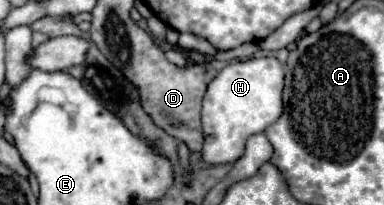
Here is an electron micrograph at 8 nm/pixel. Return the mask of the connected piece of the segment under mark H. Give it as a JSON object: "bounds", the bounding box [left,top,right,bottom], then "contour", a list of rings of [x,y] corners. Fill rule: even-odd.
{"bounds":[202,58,284,164],"contour":[[[252,58],[244,62],[234,62],[222,68],[214,82],[206,88],[202,100],[202,128],[204,128],[204,150],[202,160],[206,164],[232,164],[244,154],[246,138],[258,132],[264,132],[270,124],[274,124],[282,114],[282,88],[284,88],[284,66],[276,58]]]}

